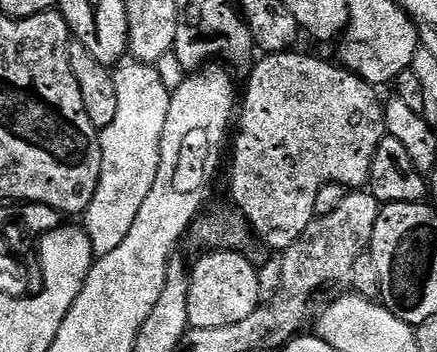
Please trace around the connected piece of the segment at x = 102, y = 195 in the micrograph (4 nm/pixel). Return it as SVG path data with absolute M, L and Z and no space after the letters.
M126 61L114 71L116 81L116 97L120 106L116 109L116 118L112 125L101 128L102 140L102 172L100 185L96 185L96 197L92 197L92 205L88 205L84 216L84 230L92 241L95 256L101 257L112 253L119 245L124 245L124 237L136 222L136 213L140 213L140 205L152 190L152 181L156 181L156 169L160 165L160 137L164 137L164 121L168 121L168 105L171 92L160 81L157 66L137 61Z

